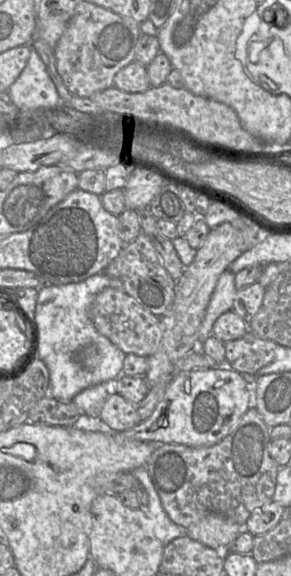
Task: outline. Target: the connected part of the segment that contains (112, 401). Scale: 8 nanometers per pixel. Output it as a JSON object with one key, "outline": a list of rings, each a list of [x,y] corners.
{"outline":[[[112,394],[108,397],[100,418],[115,431],[130,430],[142,422],[137,405],[119,394]]]}

